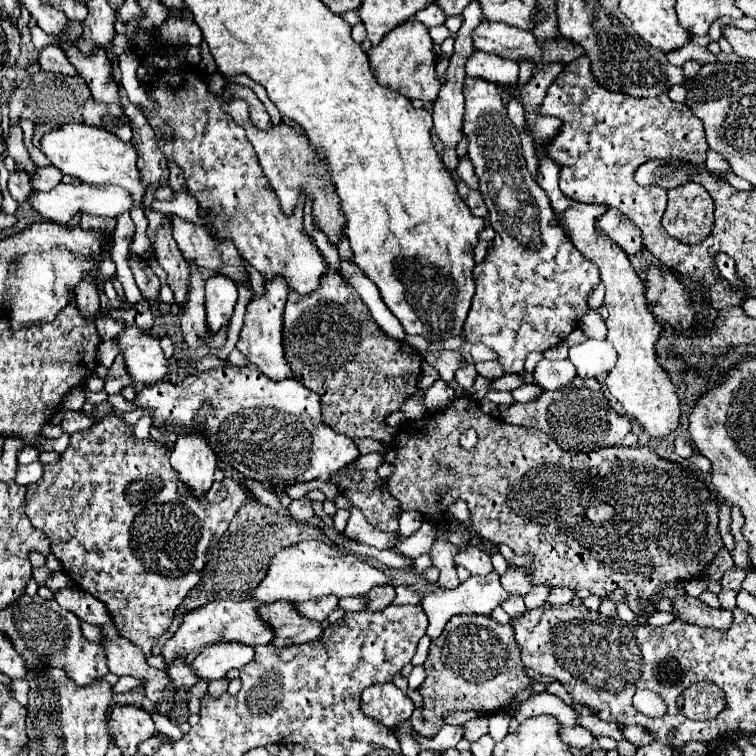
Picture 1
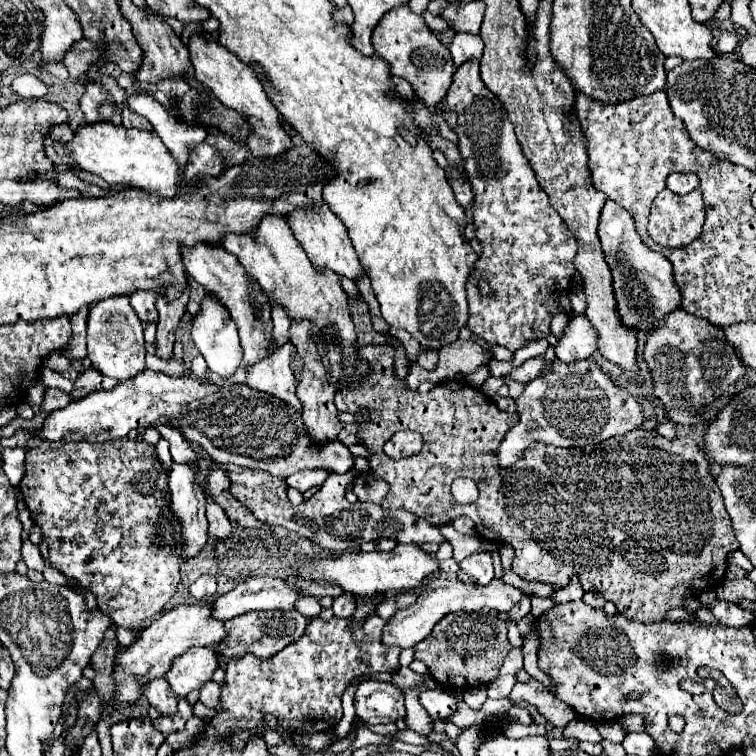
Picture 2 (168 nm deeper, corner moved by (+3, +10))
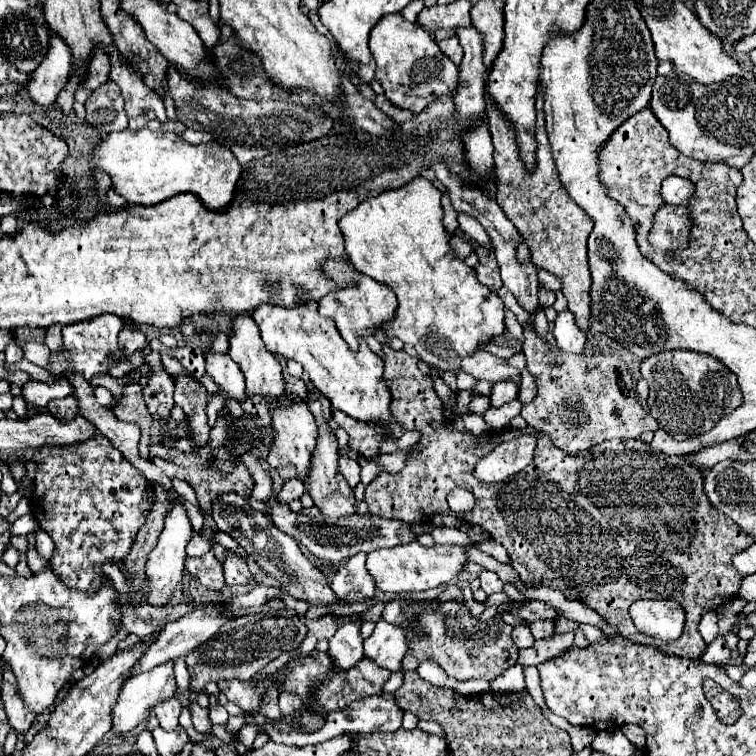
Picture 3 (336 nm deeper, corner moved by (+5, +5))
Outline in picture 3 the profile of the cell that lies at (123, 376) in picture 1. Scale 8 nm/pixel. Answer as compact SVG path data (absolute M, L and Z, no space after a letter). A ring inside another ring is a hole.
M68 395L64 399L58 399L58 401L50 401L46 405L48 413L54 415L56 419L72 419L76 415L76 409L78 409L78 399L74 395Z

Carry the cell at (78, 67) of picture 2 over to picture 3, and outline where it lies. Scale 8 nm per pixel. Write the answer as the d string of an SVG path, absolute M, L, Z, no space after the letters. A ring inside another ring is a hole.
M98 47L98 51L94 51L94 55L90 57L88 63L88 79L84 83L86 89L98 89L100 85L104 85L108 81L110 75L110 55Z

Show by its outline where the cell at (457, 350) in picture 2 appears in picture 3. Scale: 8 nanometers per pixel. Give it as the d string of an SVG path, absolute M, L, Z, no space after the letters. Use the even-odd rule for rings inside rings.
M478 351L478 355L470 355L470 359L464 359L462 369L474 379L484 379L488 383L514 381L516 385L520 385L520 371L508 365L506 359L498 359L488 351Z

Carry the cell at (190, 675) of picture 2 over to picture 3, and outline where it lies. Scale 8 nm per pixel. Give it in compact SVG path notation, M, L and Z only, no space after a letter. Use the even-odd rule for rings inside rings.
M174 661L164 663L162 667L154 667L154 671L146 671L142 675L134 675L130 679L124 681L120 695L116 699L116 705L112 709L112 727L110 731L116 735L126 735L130 731L134 731L142 721L148 719L150 709L154 707L154 703L158 703L158 699L170 699L174 697L176 691L176 679L174 679Z

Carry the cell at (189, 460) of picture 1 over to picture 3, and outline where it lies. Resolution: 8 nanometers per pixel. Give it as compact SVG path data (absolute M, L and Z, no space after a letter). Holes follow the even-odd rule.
M176 503L174 509L170 511L170 515L166 517L166 525L164 531L158 537L156 549L150 551L148 559L146 559L146 577L148 577L148 587L146 587L146 595L144 601L152 607L164 607L170 603L170 597L176 589L176 585L180 583L182 575L184 575L184 559L186 559L186 545L192 537L192 525L186 517L186 509L182 503Z

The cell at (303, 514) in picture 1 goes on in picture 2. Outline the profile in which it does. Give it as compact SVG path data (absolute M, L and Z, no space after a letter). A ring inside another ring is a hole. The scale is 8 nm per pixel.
M300 470L294 476L288 476L286 484L300 490L300 492L306 492L312 486L322 486L328 476L330 476L328 470Z

